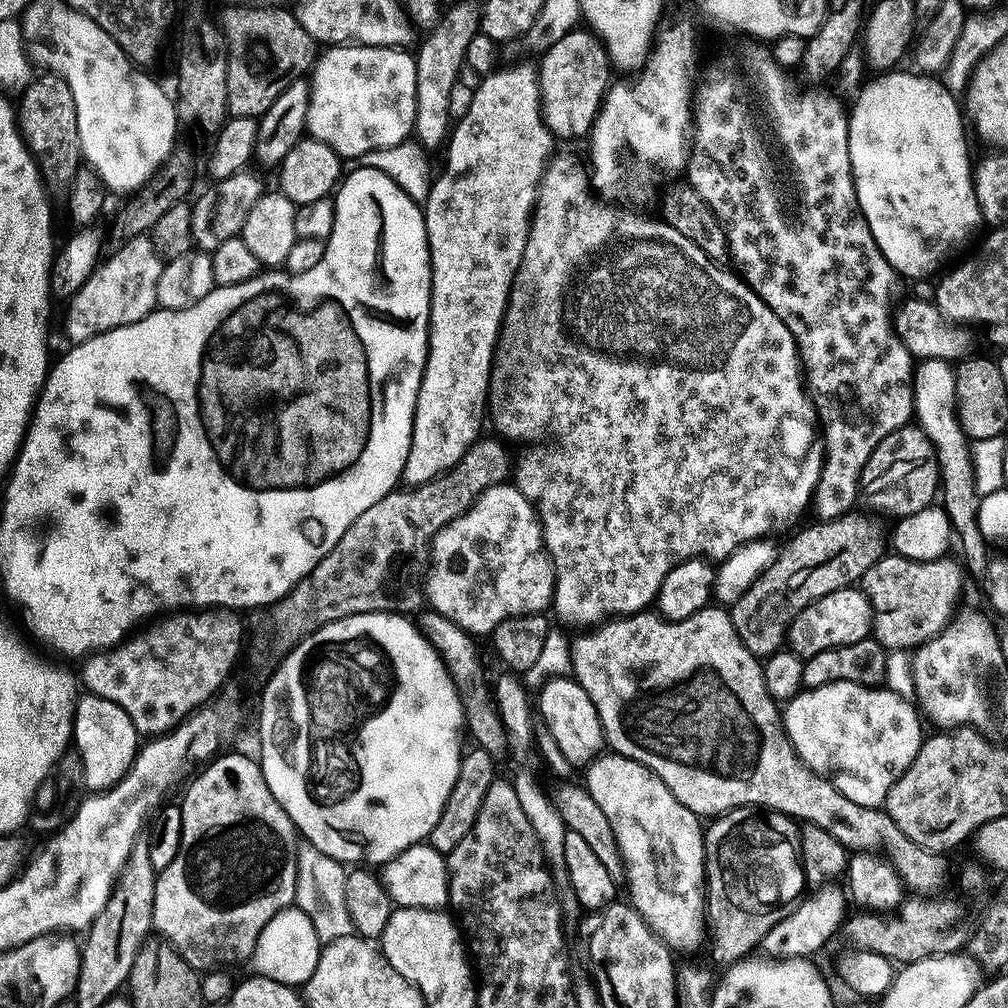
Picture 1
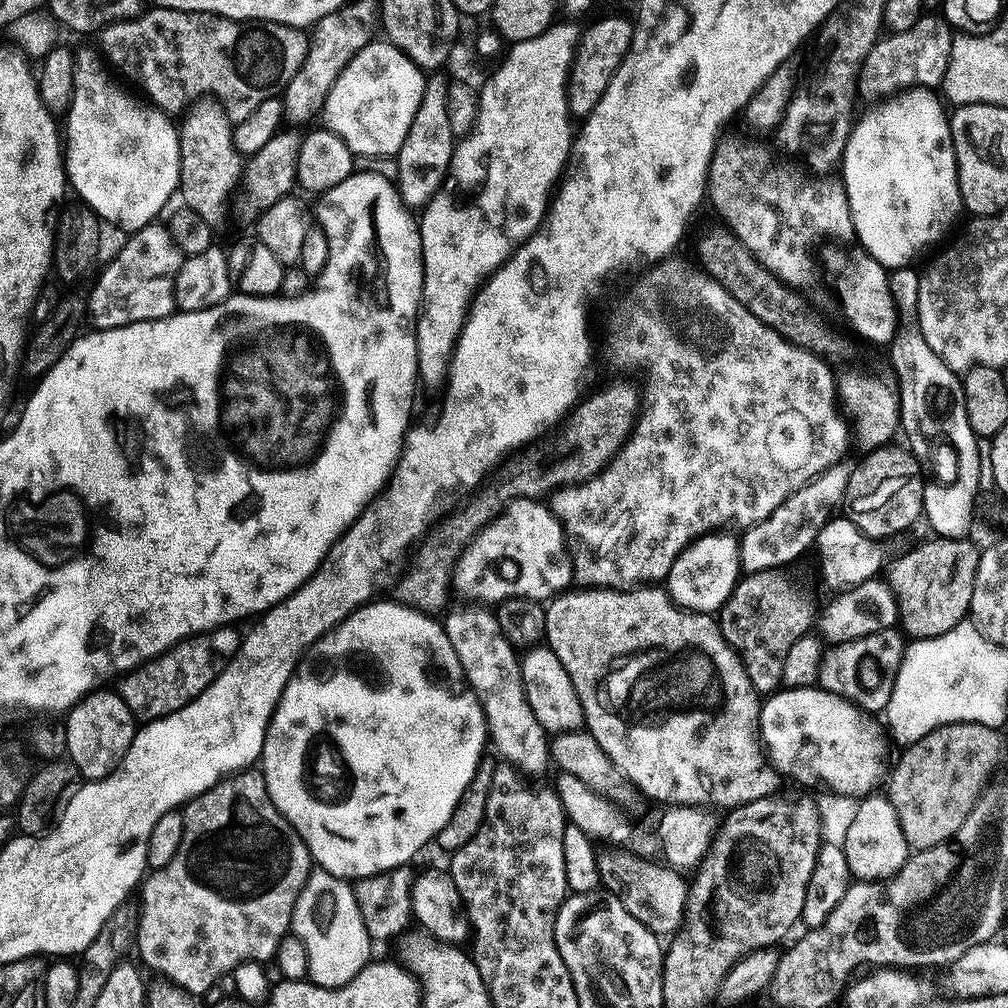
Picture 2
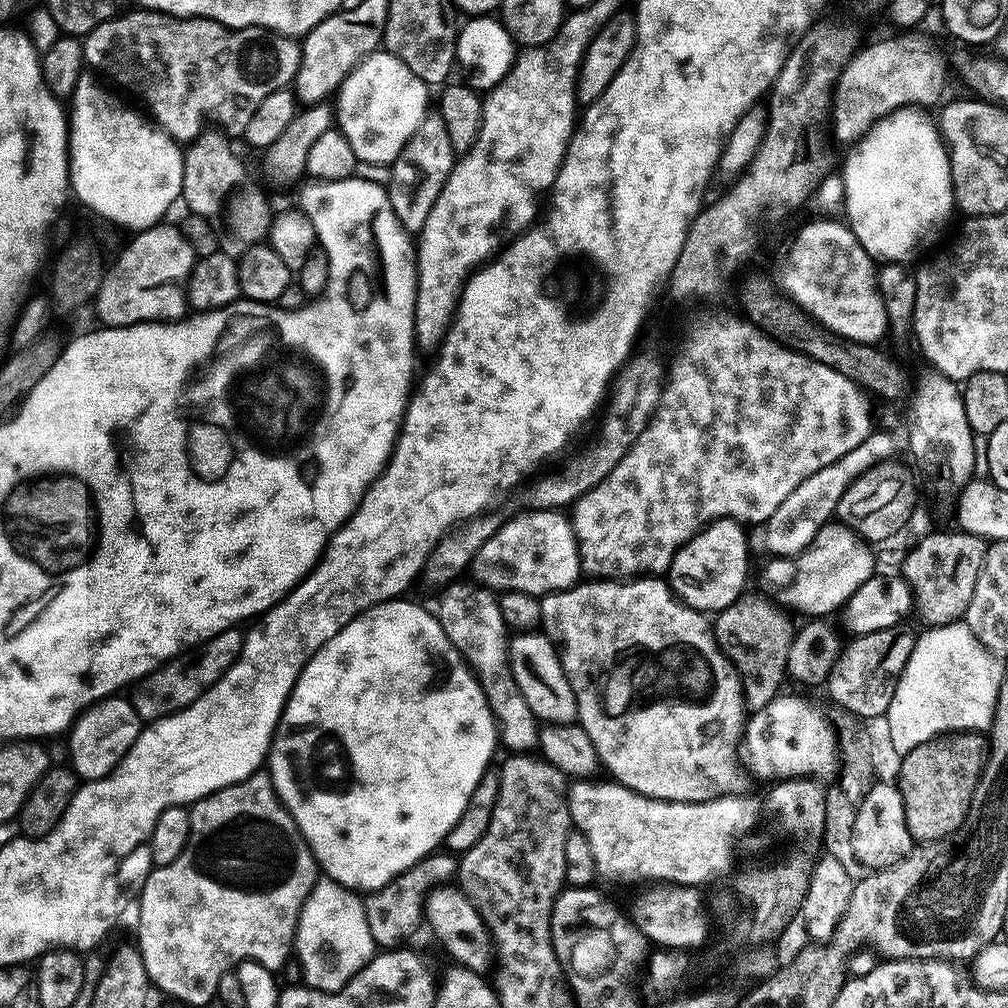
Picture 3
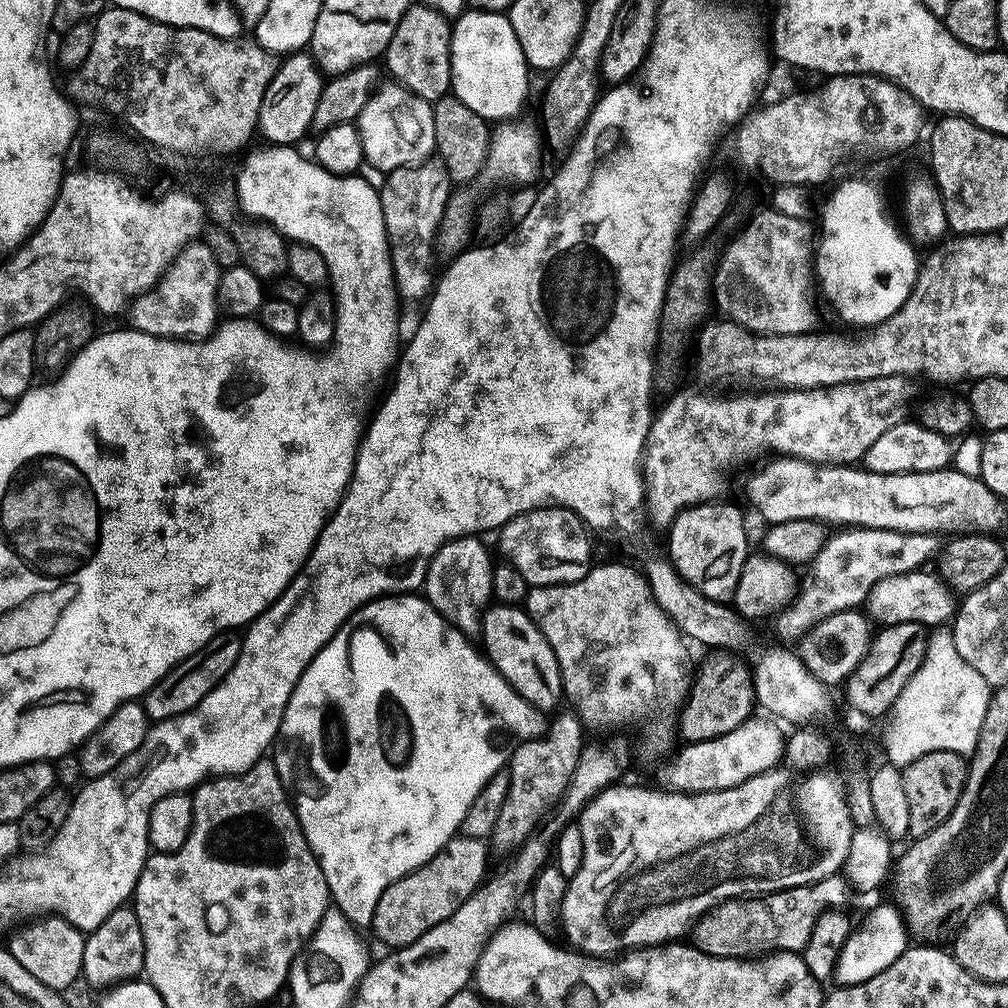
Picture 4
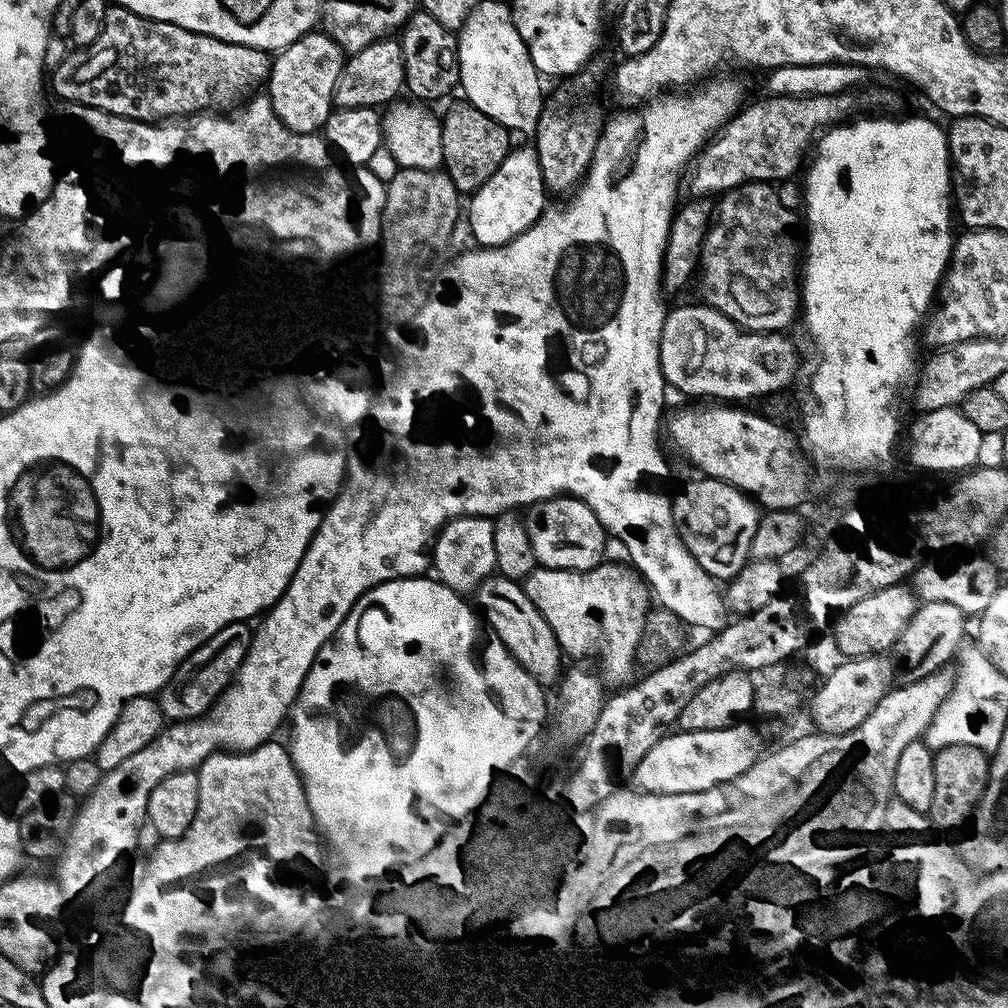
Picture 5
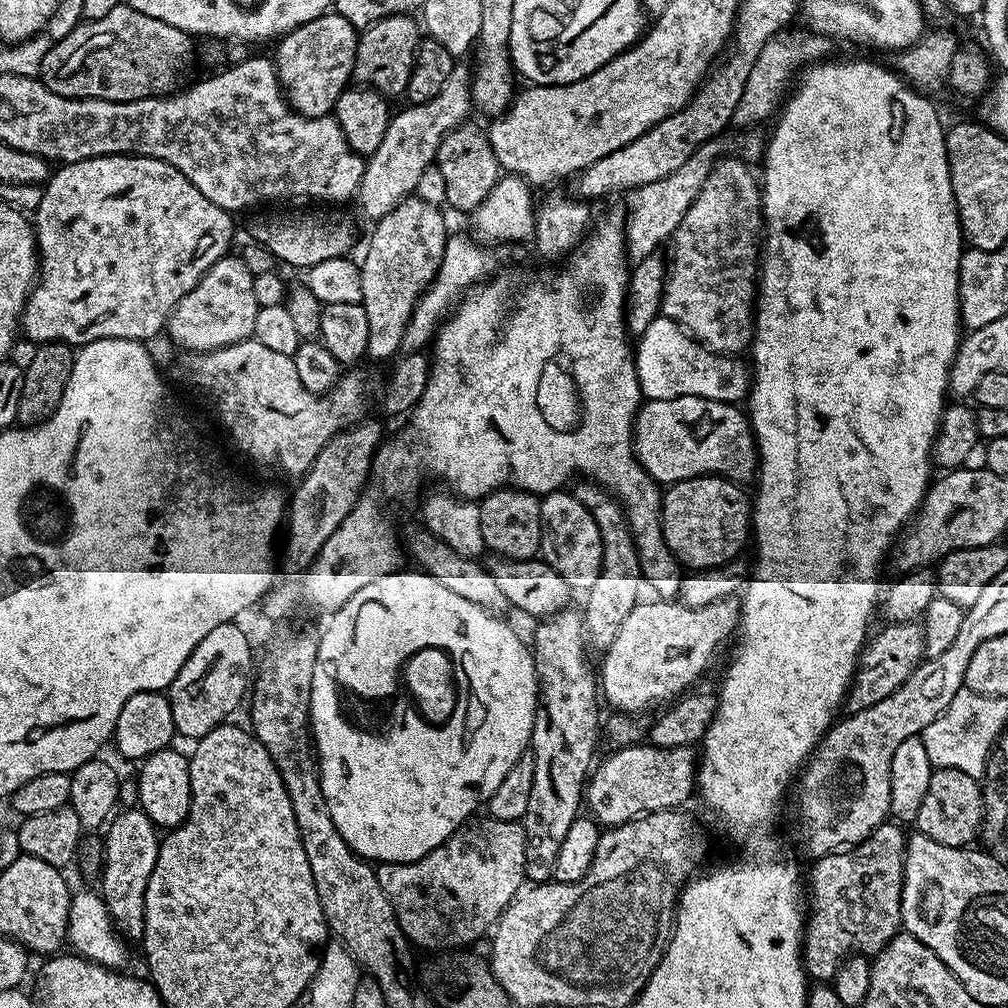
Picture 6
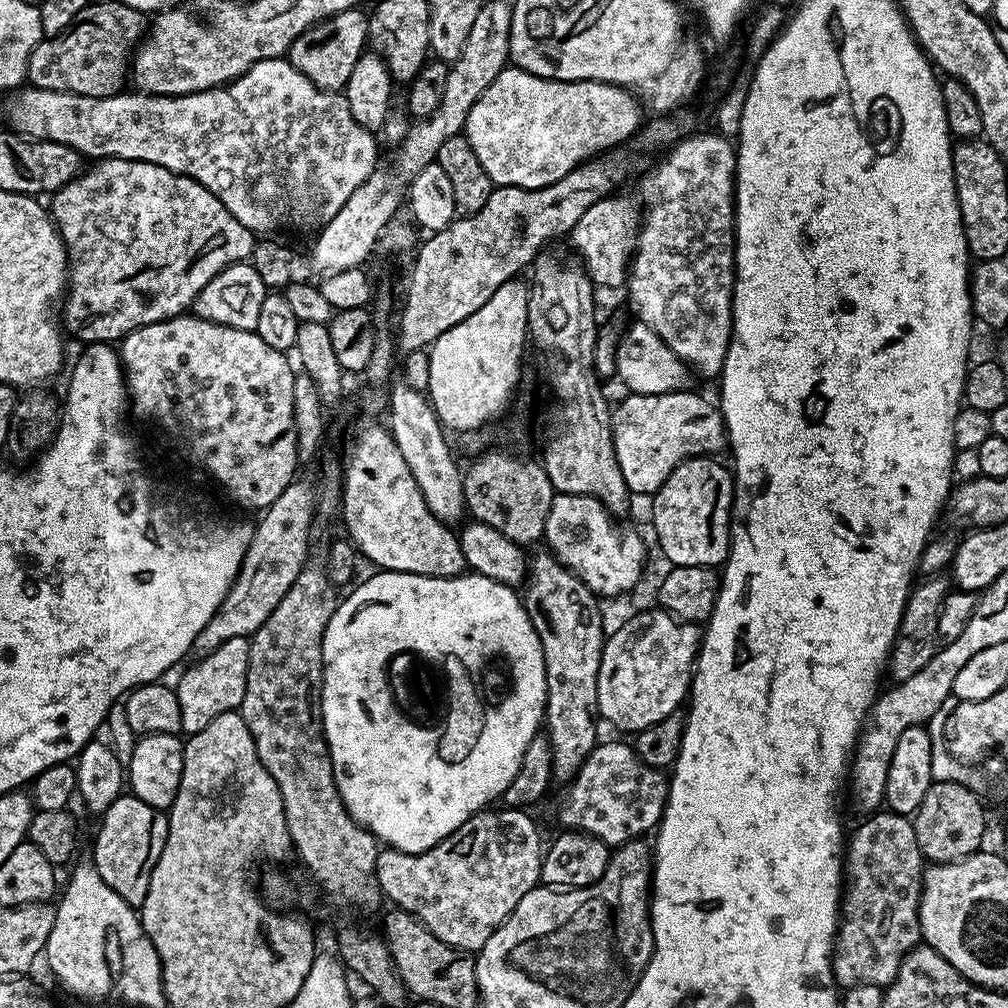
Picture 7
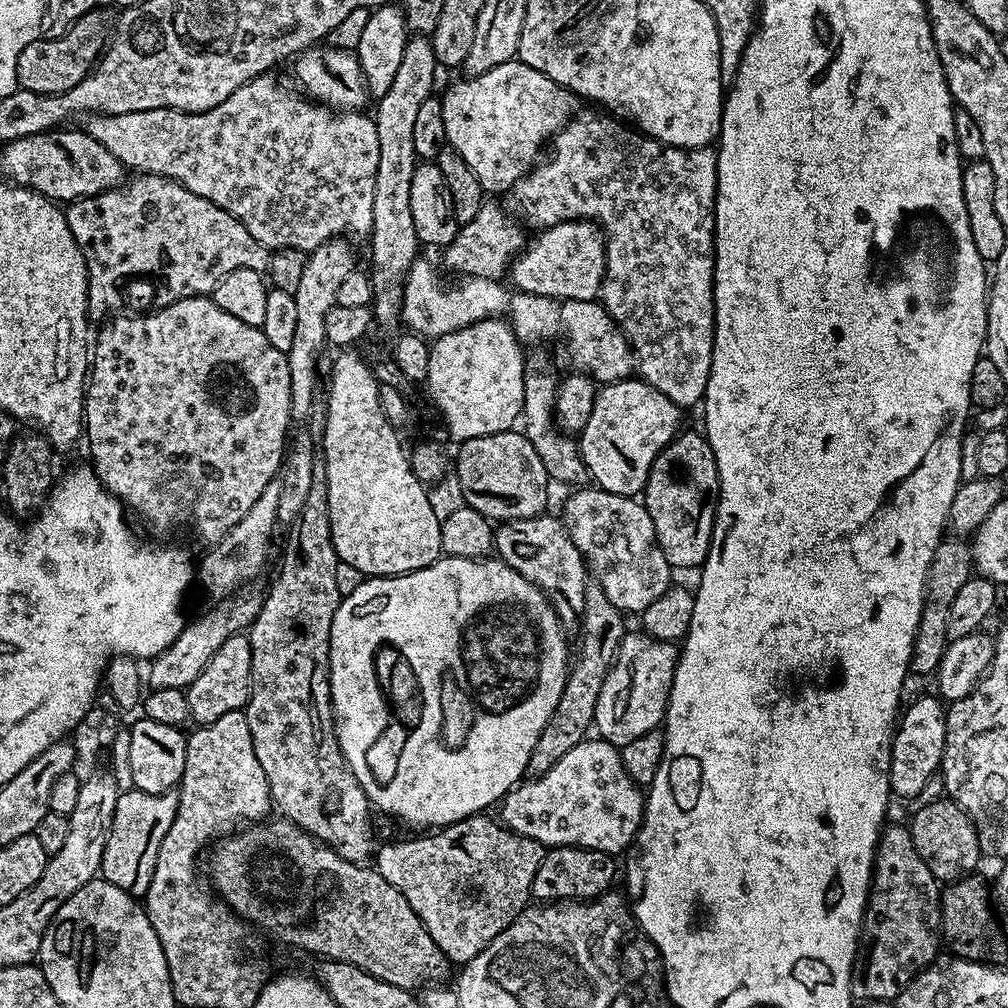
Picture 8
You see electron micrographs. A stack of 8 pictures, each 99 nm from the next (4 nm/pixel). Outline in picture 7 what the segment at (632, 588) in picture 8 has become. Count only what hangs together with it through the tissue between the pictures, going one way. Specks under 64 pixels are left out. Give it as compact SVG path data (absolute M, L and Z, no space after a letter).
M565 492L553 495L550 514L542 537L551 552L597 597L620 596L640 580L644 572L644 540L632 528L620 529L612 524L614 517L589 496L571 496Z

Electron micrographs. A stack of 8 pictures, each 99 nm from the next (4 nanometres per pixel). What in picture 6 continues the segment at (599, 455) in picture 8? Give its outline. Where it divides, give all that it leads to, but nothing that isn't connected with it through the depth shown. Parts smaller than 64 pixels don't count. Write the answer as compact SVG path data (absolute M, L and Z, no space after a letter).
M697 396L641 403L634 421L634 455L660 486L709 474L745 482L751 481L758 471L747 415L739 407Z

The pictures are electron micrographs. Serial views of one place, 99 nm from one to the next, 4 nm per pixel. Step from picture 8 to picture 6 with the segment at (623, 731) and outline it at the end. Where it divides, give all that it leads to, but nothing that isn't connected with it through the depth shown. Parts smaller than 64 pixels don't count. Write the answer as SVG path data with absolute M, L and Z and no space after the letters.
M735 595L701 608L691 608L672 598L655 599L649 604L636 603L618 634L614 634L614 642L602 654L604 665L598 668L598 688L603 699L605 696L620 714L679 697L699 678L712 651L733 635L738 624L740 601Z

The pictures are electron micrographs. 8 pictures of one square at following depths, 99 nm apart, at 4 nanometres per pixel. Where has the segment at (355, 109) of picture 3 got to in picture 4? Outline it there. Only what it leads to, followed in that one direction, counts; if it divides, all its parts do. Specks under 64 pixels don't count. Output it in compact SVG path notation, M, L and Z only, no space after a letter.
M388 83L369 95L358 117L364 159L381 174L392 172L395 168L419 165L429 159L436 149L432 104L409 92L402 84Z

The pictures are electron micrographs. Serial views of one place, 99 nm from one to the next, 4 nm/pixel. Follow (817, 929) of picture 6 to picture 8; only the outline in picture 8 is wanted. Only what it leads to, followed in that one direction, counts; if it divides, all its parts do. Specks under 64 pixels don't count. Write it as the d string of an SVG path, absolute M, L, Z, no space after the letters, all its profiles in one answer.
M889 823L876 843L872 887L852 967L852 994L857 1001L895 1001L917 972L936 959L942 945L941 899L941 885L914 850L911 827Z

